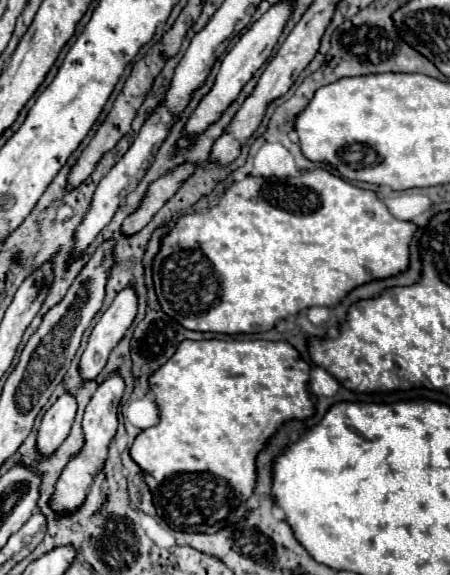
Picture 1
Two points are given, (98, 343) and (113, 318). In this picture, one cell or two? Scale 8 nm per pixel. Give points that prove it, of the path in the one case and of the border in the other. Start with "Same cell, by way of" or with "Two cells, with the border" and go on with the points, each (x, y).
Same cell, by way of (100, 331)

